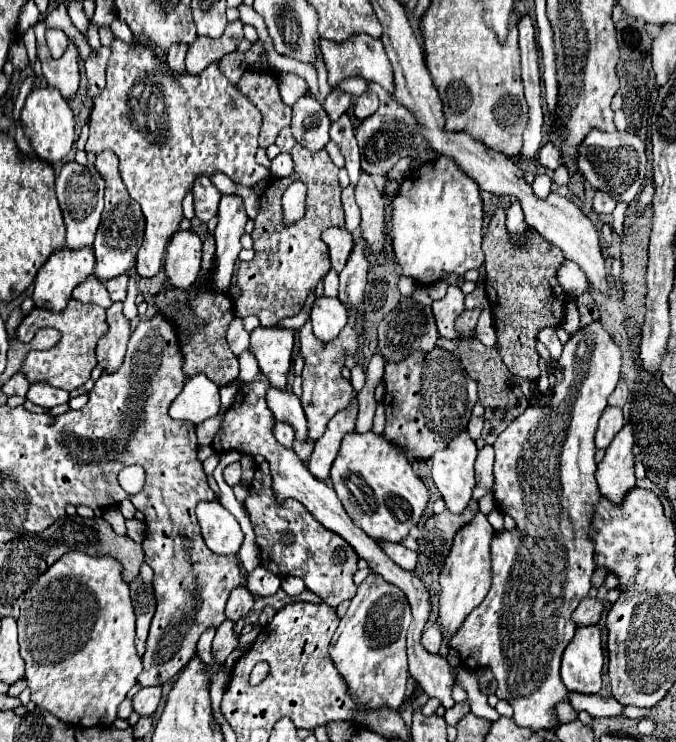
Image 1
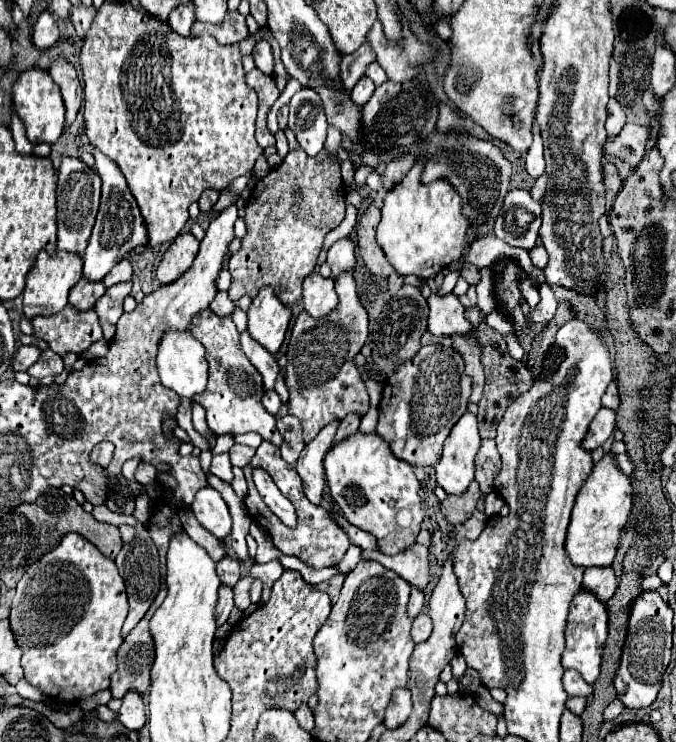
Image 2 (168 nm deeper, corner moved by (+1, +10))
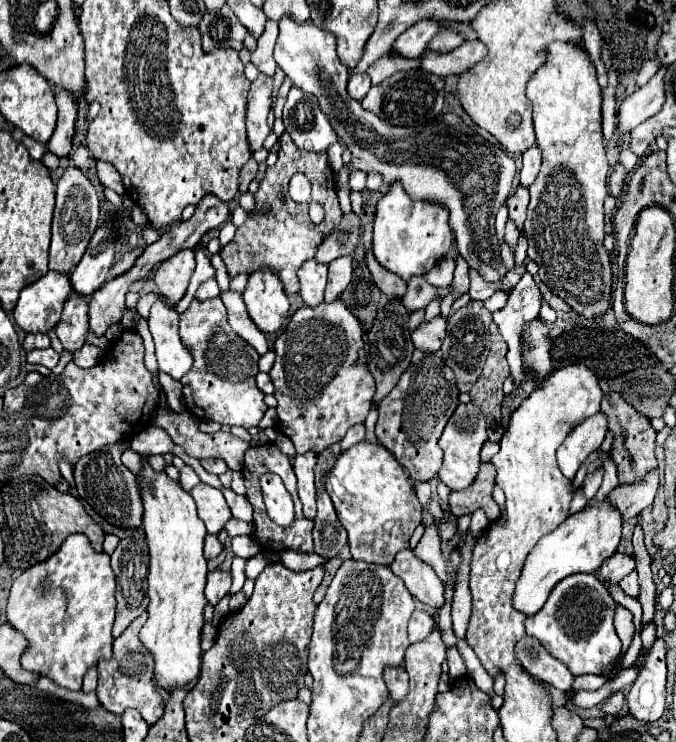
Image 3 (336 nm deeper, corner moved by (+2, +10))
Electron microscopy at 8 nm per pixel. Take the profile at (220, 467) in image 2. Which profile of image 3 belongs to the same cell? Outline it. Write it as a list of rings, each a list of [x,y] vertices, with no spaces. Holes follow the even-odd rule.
[[[205,459],[205,461],[201,461],[201,465],[205,467],[205,471],[215,473],[215,475],[221,475],[221,473],[225,473],[229,469],[223,459]]]

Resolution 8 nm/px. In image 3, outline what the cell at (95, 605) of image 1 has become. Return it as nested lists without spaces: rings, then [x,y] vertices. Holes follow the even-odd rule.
[[[69,535],[57,549],[57,553],[53,553],[53,557],[23,571],[15,579],[7,603],[9,623],[27,639],[27,647],[21,655],[21,665],[41,677],[49,677],[59,687],[79,691],[85,673],[95,663],[99,663],[99,659],[113,657],[111,627],[115,621],[115,607],[117,607],[115,587],[117,583],[115,573],[109,565],[109,555],[97,553],[91,547],[91,541],[81,535]]]

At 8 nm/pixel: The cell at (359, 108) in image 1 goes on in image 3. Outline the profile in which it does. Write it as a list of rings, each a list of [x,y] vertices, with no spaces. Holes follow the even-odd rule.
[[[359,73],[359,75],[351,75],[351,77],[349,77],[347,91],[349,91],[349,95],[351,95],[353,99],[361,101],[361,99],[367,95],[369,89],[371,89],[371,79],[369,79],[367,73]]]

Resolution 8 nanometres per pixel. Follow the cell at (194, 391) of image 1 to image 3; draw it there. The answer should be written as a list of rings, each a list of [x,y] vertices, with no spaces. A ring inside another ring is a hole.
[[[155,303],[149,315],[149,331],[155,341],[159,371],[179,381],[193,367],[193,351],[179,337],[179,313],[165,303]]]

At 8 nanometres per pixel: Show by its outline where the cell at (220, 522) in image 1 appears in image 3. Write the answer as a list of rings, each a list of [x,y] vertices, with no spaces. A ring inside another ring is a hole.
[[[199,483],[191,489],[191,497],[197,503],[197,513],[203,519],[207,531],[211,535],[217,535],[225,527],[225,523],[231,519],[231,509],[227,507],[227,501],[221,489]]]

